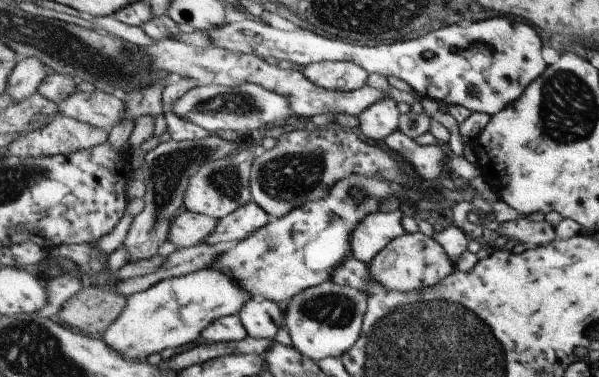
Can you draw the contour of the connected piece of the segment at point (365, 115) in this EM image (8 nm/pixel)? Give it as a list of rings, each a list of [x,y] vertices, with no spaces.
[[[383,99],[361,113],[358,130],[363,132],[367,139],[385,141],[389,135],[400,129],[401,116],[393,99]]]

